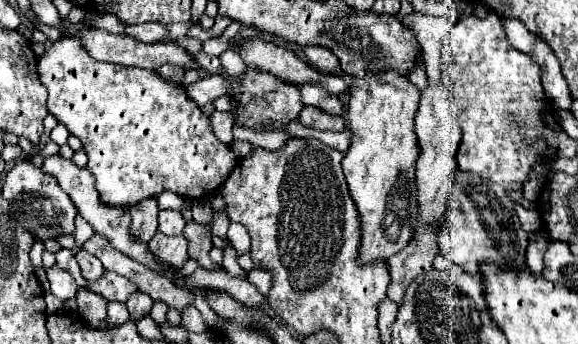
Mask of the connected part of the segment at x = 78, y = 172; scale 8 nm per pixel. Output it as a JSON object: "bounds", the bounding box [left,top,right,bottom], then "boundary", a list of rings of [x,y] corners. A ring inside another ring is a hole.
{"bounds":[41,155,187,283],"boundary":[[[49,155],[49,157],[43,159],[41,171],[43,173],[51,173],[59,181],[59,185],[67,191],[67,195],[73,199],[75,207],[79,209],[79,215],[93,227],[95,233],[99,233],[101,237],[105,237],[107,241],[111,241],[111,245],[115,249],[119,249],[123,255],[127,255],[127,257],[143,263],[145,267],[149,267],[149,269],[153,269],[153,271],[157,271],[157,273],[161,273],[165,277],[169,277],[173,283],[185,283],[187,281],[187,277],[181,275],[181,269],[175,269],[171,265],[165,265],[163,261],[159,261],[157,257],[153,257],[151,251],[149,251],[149,245],[131,233],[131,213],[129,213],[127,207],[105,205],[99,199],[99,191],[95,189],[95,177],[93,177],[93,173],[87,167],[81,169],[71,159],[63,159],[61,155]]]}

